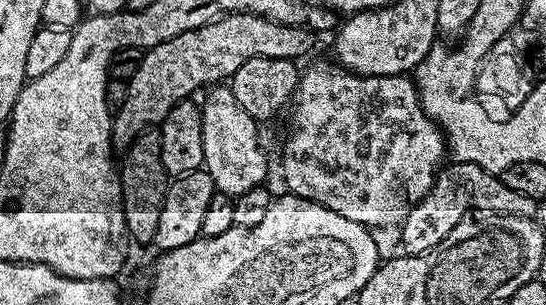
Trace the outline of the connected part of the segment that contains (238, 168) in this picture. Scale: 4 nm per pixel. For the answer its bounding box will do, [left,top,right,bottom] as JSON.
[201,85,269,196]

